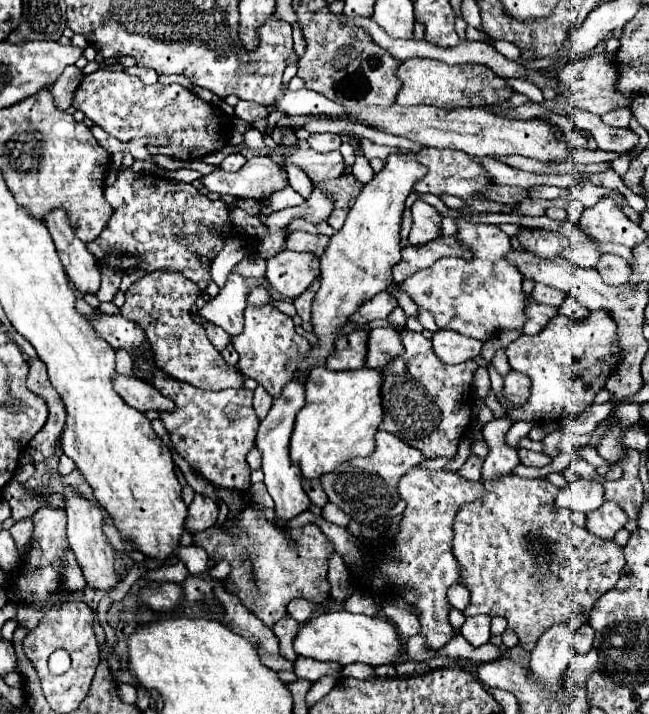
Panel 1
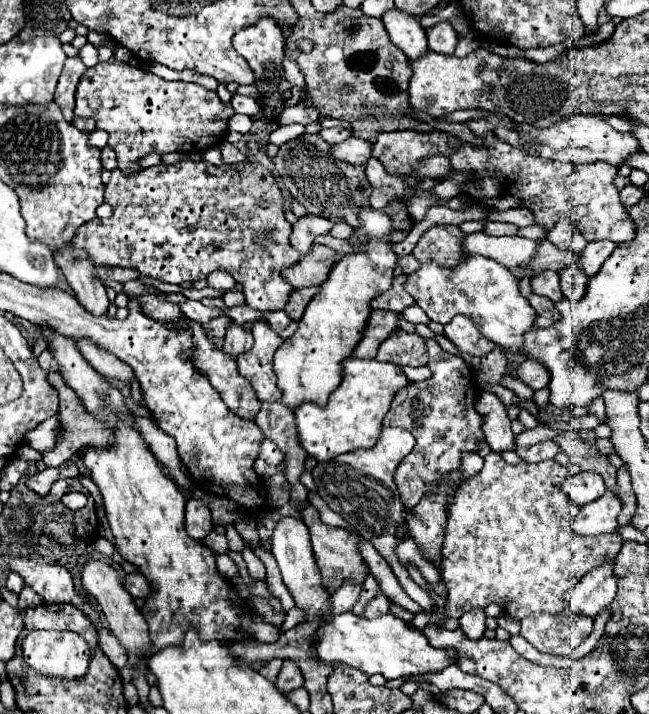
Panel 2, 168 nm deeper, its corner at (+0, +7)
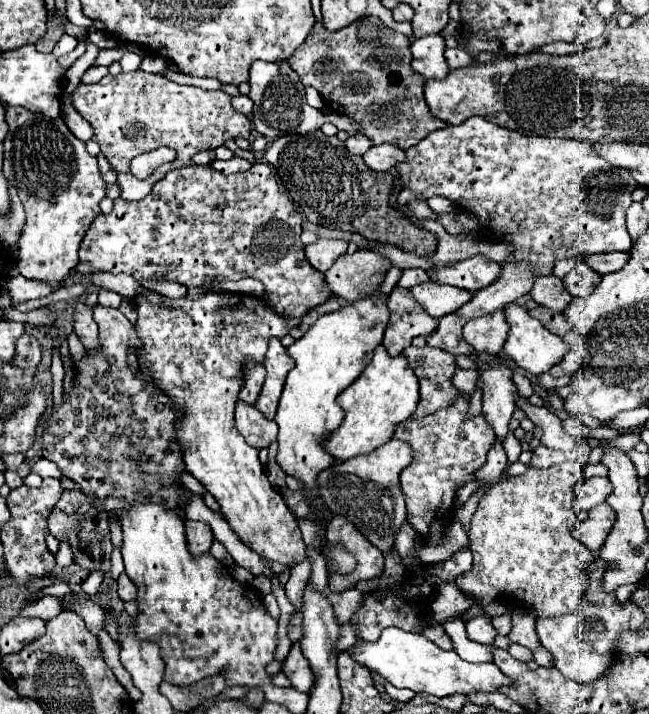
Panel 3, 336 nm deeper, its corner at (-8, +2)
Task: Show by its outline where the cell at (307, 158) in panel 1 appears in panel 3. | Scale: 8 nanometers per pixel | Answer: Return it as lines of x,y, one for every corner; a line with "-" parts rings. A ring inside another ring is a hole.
380,144
380,146
370,148
364,154
364,162
368,164
368,168
372,168
376,172
388,172
404,160
406,160
406,154
396,144

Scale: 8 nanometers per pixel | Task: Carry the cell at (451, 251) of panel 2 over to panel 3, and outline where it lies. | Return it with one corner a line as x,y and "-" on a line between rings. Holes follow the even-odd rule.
472,256
464,262
452,264
452,266
436,266
430,270
430,278
440,284
452,284
464,290
478,292
480,288
486,288
500,276
500,264
486,258
486,256

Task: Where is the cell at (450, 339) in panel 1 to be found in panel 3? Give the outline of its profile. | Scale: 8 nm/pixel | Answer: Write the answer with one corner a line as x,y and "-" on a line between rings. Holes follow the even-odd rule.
496,310
488,316
472,318
464,326
464,340
472,344
474,352
490,352
500,354
502,344
506,342
508,334
508,322
504,316
504,310

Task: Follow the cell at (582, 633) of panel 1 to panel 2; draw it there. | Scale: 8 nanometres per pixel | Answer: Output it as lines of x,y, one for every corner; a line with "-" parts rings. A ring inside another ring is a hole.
530,615
520,621
520,635
542,653
568,655
570,649
578,647
592,631
592,619
574,617
558,621
552,615
-
574,621
574,623
570,623

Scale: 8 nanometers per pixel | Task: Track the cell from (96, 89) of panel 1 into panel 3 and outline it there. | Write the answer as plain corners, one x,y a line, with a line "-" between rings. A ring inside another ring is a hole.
142,70
106,76
102,82
92,86
78,84
72,94
72,104
76,112
92,124
92,140
100,144
102,154
118,172
116,184
120,186
120,198
124,200
142,200
152,186
166,176
166,172
192,166
194,154
202,150
216,150
228,138
250,136
250,120
244,114
234,112
226,92
182,86
160,74
148,74
-
160,146
174,148
178,152
178,160
162,164
146,180
138,180
130,172
130,160

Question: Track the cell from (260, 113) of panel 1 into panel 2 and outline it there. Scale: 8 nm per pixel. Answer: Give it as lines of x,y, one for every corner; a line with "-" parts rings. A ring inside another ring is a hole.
234,95
230,103
232,103
232,107
234,107
236,113
244,113
244,115
250,115
250,117
254,117
254,115
260,113
260,105
258,105
256,99
252,99
252,97

